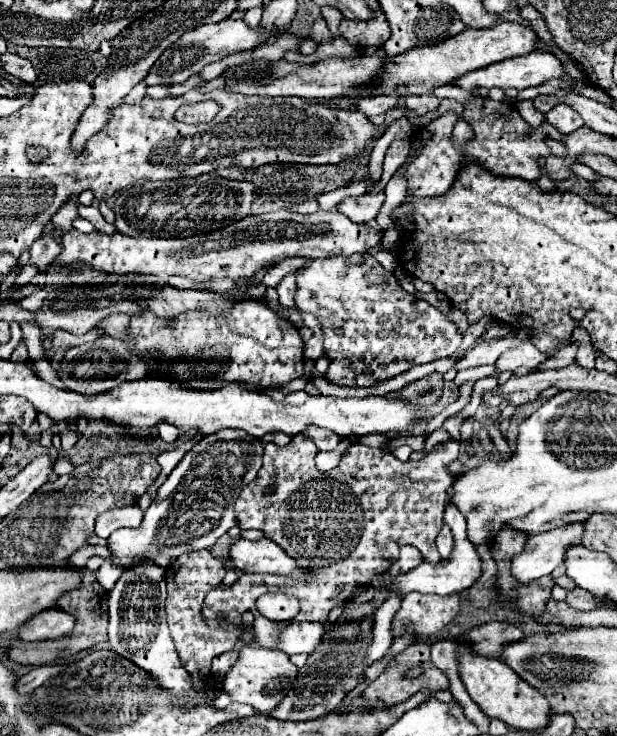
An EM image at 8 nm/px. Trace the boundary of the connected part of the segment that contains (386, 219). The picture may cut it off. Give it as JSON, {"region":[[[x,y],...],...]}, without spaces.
{"region":[[[397,170],[395,172],[397,176],[393,176],[387,186],[385,186],[385,202],[381,206],[381,212],[379,212],[379,226],[381,228],[393,228],[393,220],[391,220],[391,212],[395,208],[399,208],[403,202],[405,202],[405,196],[407,196],[407,180],[405,180],[405,172]]]}

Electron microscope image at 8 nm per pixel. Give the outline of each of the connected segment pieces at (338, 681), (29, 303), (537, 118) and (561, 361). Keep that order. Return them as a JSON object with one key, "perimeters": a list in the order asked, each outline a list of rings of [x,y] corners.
{"perimeters":[[[[363,618],[361,622],[345,622],[327,626],[327,636],[307,660],[303,668],[299,668],[295,678],[295,692],[285,696],[277,708],[271,710],[271,716],[277,720],[315,720],[329,712],[335,712],[343,698],[363,680],[361,672],[365,670],[363,658],[367,652],[367,646],[371,644],[371,618]]],[[[43,288],[43,290],[35,290],[35,292],[31,292],[29,296],[25,296],[23,300],[19,300],[19,304],[21,304],[25,310],[39,310],[39,308],[43,306],[45,296],[47,296],[47,290],[45,290],[45,288]]],[[[525,100],[517,104],[517,111],[521,117],[533,127],[538,127],[543,124],[544,114],[533,106],[532,100]]],[[[571,342],[569,346],[563,346],[553,358],[547,358],[545,362],[541,362],[533,372],[541,372],[541,370],[559,370],[559,368],[565,368],[565,366],[573,364],[575,354],[577,354],[577,348],[579,348],[577,342]]]]}

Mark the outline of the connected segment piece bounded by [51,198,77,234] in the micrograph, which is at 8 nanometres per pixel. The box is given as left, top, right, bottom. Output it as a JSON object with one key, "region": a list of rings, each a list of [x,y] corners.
{"region":[[[71,198],[69,202],[65,202],[63,204],[63,208],[53,216],[53,226],[55,226],[55,230],[53,230],[53,234],[57,232],[57,230],[61,230],[61,232],[67,232],[69,228],[71,228],[71,222],[77,218],[77,200],[75,198]]]}

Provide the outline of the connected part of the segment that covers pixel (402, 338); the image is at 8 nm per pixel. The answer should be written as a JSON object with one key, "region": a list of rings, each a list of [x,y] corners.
{"region":[[[371,254],[309,260],[295,272],[295,282],[295,306],[301,312],[311,312],[321,322],[325,336],[325,358],[329,360],[325,378],[337,386],[377,386],[383,380],[407,372],[411,366],[447,358],[461,344],[461,334],[457,332],[457,326],[425,300],[417,300],[413,294],[407,294],[399,286],[397,278],[391,272],[383,270],[383,266]]]}

